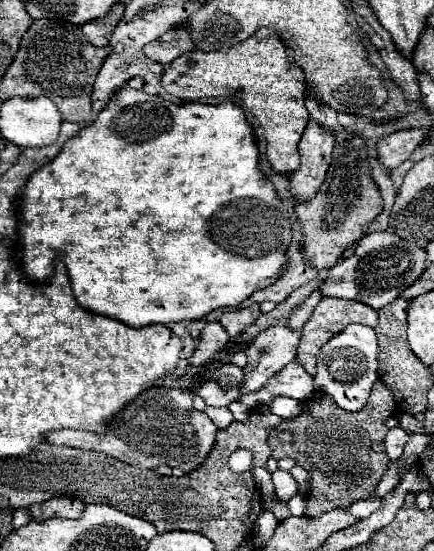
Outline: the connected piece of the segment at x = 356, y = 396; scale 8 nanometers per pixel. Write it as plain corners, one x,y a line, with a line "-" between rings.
349,324
345,330
341,330
321,346
317,354
317,374
313,378
315,390
329,394
343,410
349,412
361,410
367,404
371,388
379,378
377,356
379,348
377,348
375,330
363,324

